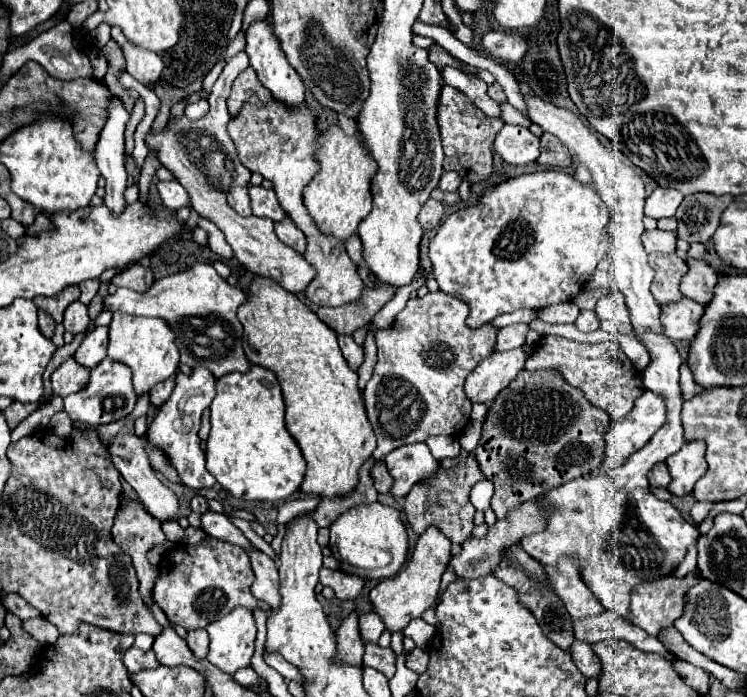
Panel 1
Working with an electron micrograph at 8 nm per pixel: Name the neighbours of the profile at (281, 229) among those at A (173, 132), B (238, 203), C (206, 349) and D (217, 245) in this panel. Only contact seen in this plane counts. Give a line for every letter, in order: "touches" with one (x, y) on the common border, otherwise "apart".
A: touches (285, 243)
B: apart
C: apart
D: apart

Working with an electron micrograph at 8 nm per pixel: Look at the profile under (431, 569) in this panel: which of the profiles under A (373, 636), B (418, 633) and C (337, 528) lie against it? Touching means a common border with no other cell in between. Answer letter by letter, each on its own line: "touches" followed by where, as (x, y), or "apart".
A: touches (380, 617)
B: touches (410, 621)
C: touches (397, 571)

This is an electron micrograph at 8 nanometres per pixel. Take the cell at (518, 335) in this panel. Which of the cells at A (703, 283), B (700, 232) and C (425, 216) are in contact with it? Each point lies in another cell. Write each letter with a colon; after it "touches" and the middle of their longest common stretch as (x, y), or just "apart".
A: apart
B: apart
C: apart

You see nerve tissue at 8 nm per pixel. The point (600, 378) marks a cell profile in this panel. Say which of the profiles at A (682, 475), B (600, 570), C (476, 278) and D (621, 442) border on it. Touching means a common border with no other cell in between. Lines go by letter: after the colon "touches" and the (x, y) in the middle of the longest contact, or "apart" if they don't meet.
A: apart
B: touches (642, 380)
C: apart
D: touches (632, 406)

